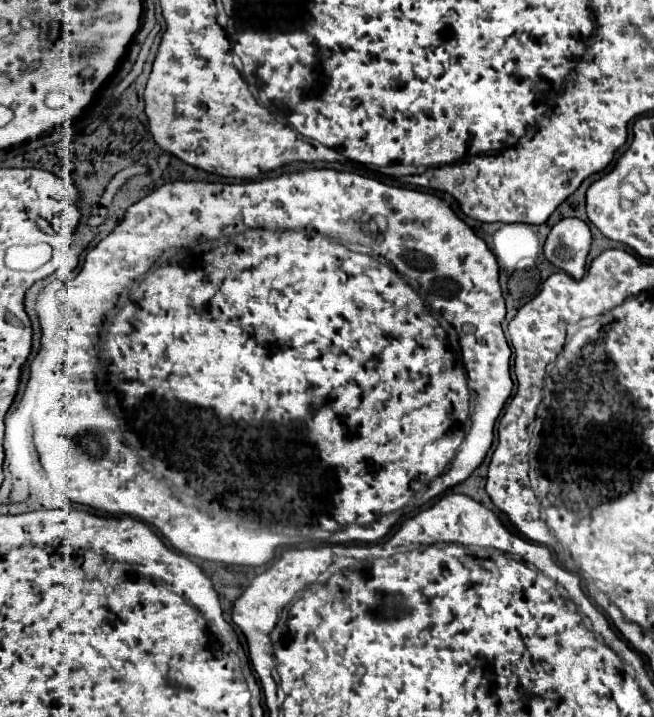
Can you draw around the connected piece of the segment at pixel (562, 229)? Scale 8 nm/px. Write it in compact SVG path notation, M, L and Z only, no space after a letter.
M562 218L546 238L544 256L572 278L582 278L590 244L592 234L586 222L578 218Z

